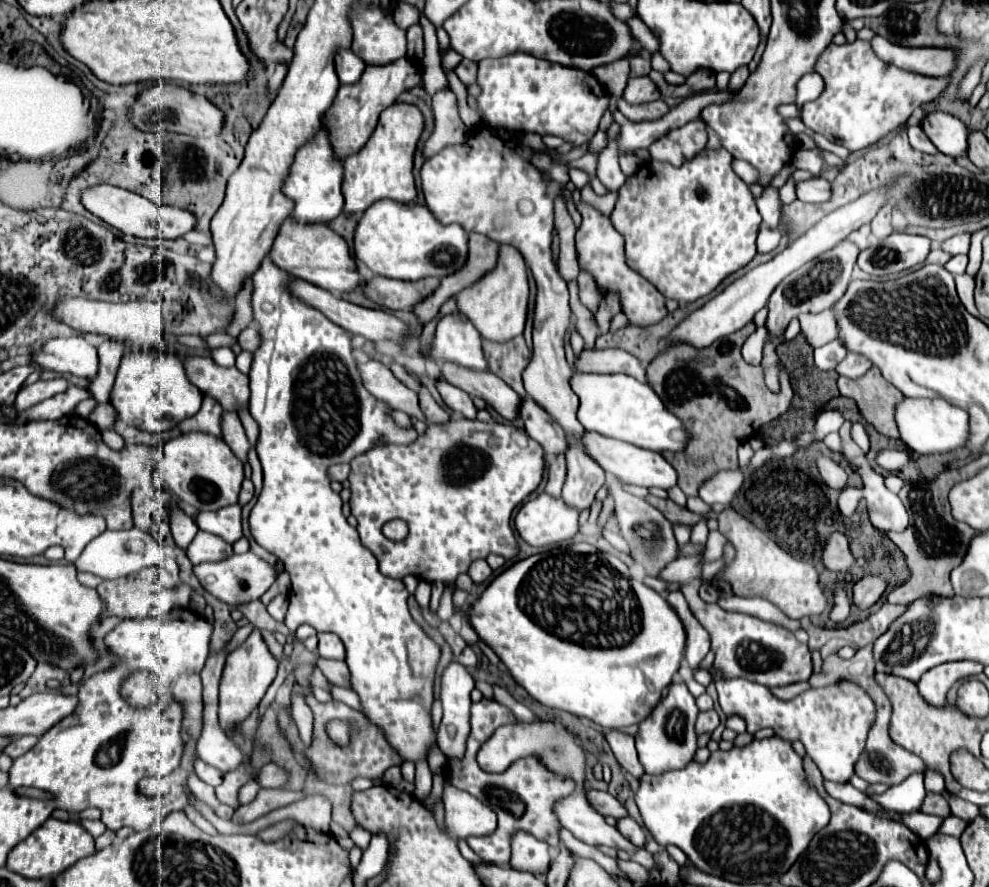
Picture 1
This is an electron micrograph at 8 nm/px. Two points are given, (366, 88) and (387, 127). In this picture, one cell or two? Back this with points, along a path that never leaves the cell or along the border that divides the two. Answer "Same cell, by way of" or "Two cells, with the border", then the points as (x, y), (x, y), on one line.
Two cells, with the border (343, 161), (363, 148), (363, 145), (367, 143), (369, 137), (373, 134), (380, 114), (387, 107), (397, 102)

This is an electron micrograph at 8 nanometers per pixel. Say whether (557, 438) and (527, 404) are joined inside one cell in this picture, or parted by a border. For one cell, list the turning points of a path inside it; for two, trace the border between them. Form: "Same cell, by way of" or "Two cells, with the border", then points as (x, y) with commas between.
Same cell, by way of (541, 425)

